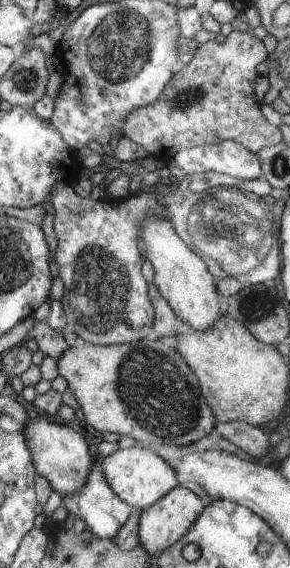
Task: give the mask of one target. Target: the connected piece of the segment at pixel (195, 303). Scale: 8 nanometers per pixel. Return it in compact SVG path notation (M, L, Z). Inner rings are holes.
M148 216L142 228L142 247L144 257L155 269L154 283L160 295L169 303L177 319L188 323L199 331L206 332L212 329L223 317L227 316L227 303L220 300L217 277L212 274L205 260L196 254L189 245L177 235L173 223L158 216Z

